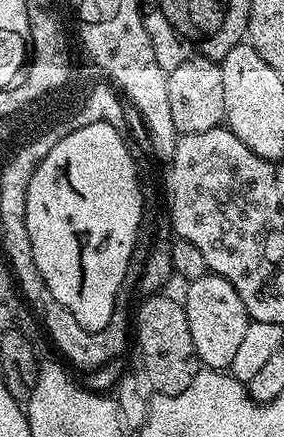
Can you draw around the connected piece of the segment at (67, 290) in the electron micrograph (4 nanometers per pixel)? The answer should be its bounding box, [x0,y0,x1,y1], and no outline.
[26,120,144,332]

